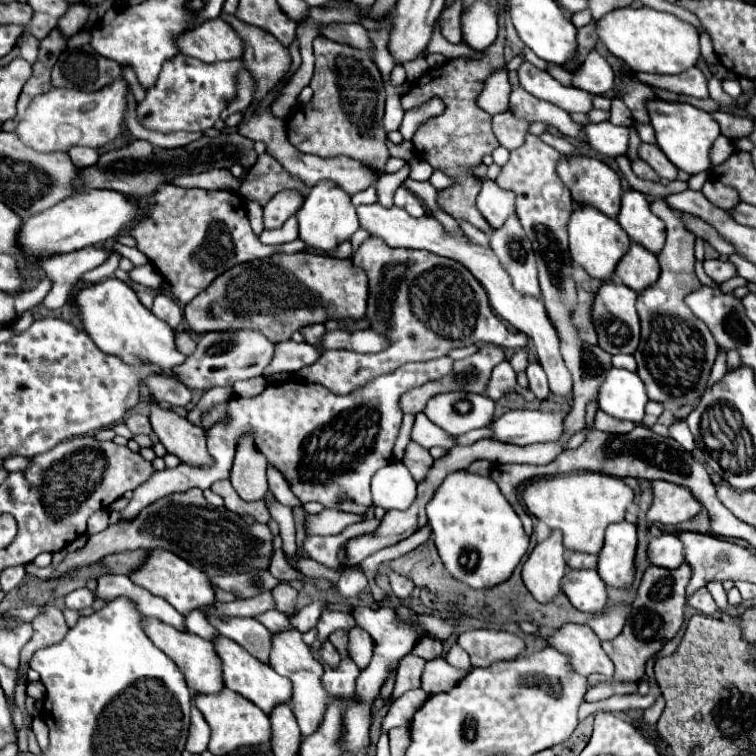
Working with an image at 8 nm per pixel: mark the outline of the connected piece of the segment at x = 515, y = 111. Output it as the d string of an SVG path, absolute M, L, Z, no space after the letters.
M515 88L511 92L509 112L513 116L517 116L519 120L545 122L547 126L553 126L555 130L559 130L559 134L575 138L579 142L585 142L585 128L581 124L573 122L565 110L557 108L555 104L547 104L543 100L537 100L529 92L525 92L523 88Z

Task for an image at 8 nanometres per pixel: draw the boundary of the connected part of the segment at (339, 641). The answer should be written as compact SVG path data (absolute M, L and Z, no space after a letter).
M345 630L333 632L333 634L329 636L329 640L331 640L331 644L339 650L341 658L347 658L347 656L349 656L349 652L347 652L347 632L345 632Z

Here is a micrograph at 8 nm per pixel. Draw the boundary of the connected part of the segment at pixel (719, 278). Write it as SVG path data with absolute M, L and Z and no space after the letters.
M705 260L703 262L705 266L705 272L717 282L717 284L723 284L725 280L729 280L731 276L737 274L735 266L731 262L721 262L721 260Z

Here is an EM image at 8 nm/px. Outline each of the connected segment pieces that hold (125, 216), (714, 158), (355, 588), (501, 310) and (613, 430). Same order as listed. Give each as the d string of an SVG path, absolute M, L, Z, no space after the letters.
M93 190L75 194L53 208L29 216L21 222L21 248L29 248L33 256L51 256L53 252L73 252L87 246L103 244L111 238L117 238L119 232L125 232L129 224L139 216L141 208L131 204L123 194L113 190Z
M719 136L717 140L715 140L715 144L713 144L713 152L711 152L711 166L709 166L709 172L713 170L713 168L717 168L717 164L723 164L731 154L735 152L735 146L733 146L733 142L729 140L729 138L725 138L725 136Z
M349 566L343 570L339 582L337 582L337 588L339 588L339 594L349 598L349 596L357 596L363 588L367 588L367 578L365 574L355 568L355 566Z
M379 202L375 204L369 204L369 206L359 206L357 208L357 214L359 214L359 222L361 222L361 228L369 230L371 236L377 236L377 238L383 238L391 248L421 248L421 250L429 250L437 256L445 256L445 258L453 258L457 260L459 264L463 264L477 280L479 284L487 290L487 296L489 296L489 304L491 308L503 318L507 320L513 328L525 332L533 342L535 342L535 348L537 348L537 354L539 354L539 364L543 366L547 378L549 378L549 388L555 396L567 396L571 392L571 374L561 358L561 352L559 352L559 338L557 338L557 332L555 328L551 326L547 314L545 314L545 306L539 298L535 296L525 296L525 294L519 294L513 284L511 284L511 276L501 268L495 252L491 248L483 248L475 242L471 242L465 234L455 234L455 232L447 232L439 220L435 220L433 216L425 214L421 218L413 218L409 216L403 208L399 206L391 206L391 208L385 208L381 206Z
M599 410L595 416L595 428L601 432L609 432L609 434L629 434L635 428L635 424L629 420L617 420Z

